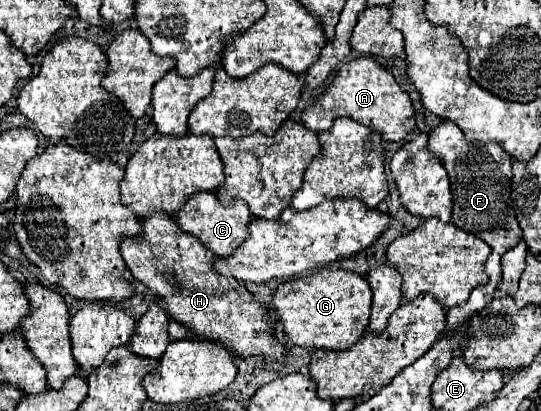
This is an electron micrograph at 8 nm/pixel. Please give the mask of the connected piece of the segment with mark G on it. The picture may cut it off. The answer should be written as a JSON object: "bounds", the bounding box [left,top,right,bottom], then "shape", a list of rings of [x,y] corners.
{"bounds":[273,268,371,350],"shape":[[[321,268],[307,278],[293,278],[279,284],[273,294],[273,310],[279,322],[283,322],[291,344],[303,348],[345,350],[367,330],[371,314],[371,288],[357,272]]]}

